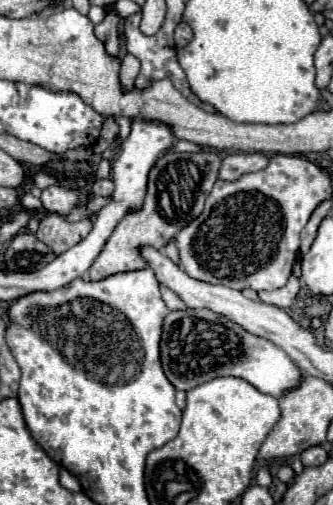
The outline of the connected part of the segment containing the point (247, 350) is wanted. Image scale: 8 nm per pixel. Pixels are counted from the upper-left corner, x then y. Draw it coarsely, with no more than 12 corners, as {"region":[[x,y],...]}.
{"region":[[212,310],[170,312],[160,358],[176,390],[236,376],[278,398],[302,370]]}

